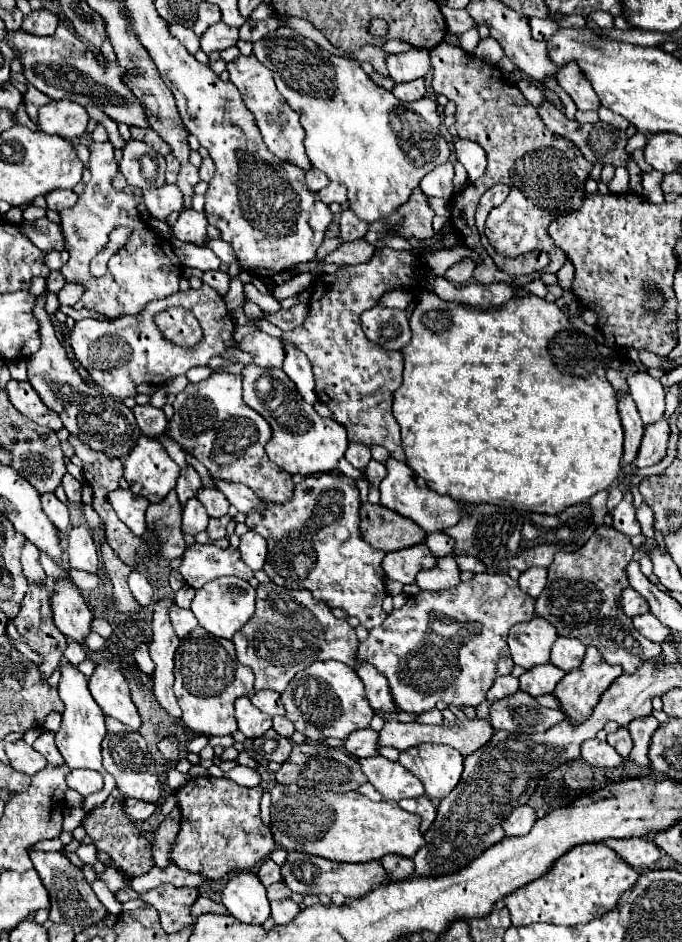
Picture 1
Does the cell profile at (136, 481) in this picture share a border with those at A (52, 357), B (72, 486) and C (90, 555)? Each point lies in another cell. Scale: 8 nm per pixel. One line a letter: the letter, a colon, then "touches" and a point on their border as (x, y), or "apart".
A: touches (133, 449)
B: apart
C: apart

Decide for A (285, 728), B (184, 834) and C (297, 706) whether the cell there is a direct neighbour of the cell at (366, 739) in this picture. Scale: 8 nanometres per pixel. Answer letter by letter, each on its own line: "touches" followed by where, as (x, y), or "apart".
A: apart
B: apart
C: touches (355, 731)

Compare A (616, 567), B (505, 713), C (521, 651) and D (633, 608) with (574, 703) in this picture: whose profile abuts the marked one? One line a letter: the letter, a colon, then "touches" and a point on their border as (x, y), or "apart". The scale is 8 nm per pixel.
A: touches (606, 660)
B: touches (562, 712)
C: apart
D: apart

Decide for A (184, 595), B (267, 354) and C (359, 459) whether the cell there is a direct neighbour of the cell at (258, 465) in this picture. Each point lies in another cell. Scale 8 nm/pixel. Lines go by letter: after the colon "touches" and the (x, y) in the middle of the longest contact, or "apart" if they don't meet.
A: apart
B: apart
C: apart

